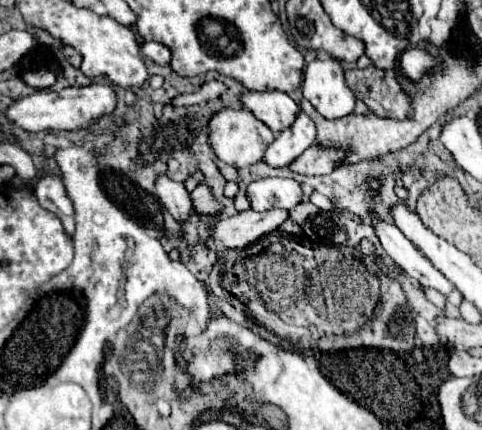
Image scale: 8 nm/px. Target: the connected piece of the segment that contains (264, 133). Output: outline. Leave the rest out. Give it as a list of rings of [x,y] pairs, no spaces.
[[[223,108],[223,110],[215,112],[215,116],[211,116],[207,128],[209,128],[207,142],[213,148],[215,156],[219,160],[223,160],[225,164],[237,166],[237,168],[251,166],[251,164],[263,160],[267,144],[273,142],[273,138],[275,138],[273,132],[261,120],[257,120],[247,108],[241,108],[241,110]]]

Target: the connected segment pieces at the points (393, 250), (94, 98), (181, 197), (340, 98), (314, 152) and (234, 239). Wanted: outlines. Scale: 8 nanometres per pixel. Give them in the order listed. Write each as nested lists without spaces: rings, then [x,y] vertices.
[[[373,216],[373,228],[383,250],[395,264],[399,264],[407,272],[407,276],[415,278],[421,286],[437,288],[453,306],[459,306],[461,294],[457,292],[457,288],[439,270],[433,268],[433,264],[401,234],[395,224]]]
[[[91,82],[89,86],[69,86],[63,90],[37,90],[31,96],[19,98],[7,110],[7,118],[11,118],[17,126],[23,126],[27,132],[41,130],[89,130],[99,118],[111,116],[117,108],[117,94],[109,84]]]
[[[159,174],[155,178],[155,194],[175,220],[187,222],[189,210],[191,210],[191,198],[183,182],[175,182],[167,178],[167,174]]]
[[[315,58],[307,64],[303,96],[325,118],[343,118],[355,108],[355,96],[351,98],[343,66],[335,58]]]
[[[319,146],[307,148],[299,158],[295,158],[287,168],[297,174],[307,174],[307,176],[319,176],[319,174],[329,174],[337,168],[337,160],[343,156],[339,150],[323,150]]]
[[[269,210],[269,212],[239,212],[231,218],[215,218],[209,222],[211,236],[221,242],[227,250],[241,250],[261,236],[277,230],[287,220],[285,210]]]

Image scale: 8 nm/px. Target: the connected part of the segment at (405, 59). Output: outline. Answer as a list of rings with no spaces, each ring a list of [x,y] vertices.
[[[409,48],[401,56],[401,70],[411,80],[419,80],[437,64],[439,60],[435,60],[427,50],[421,50],[421,48]]]

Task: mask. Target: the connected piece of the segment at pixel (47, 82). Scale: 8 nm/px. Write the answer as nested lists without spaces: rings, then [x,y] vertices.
[[[37,70],[37,72],[27,72],[23,80],[33,88],[51,88],[55,84],[55,74],[49,70]]]

